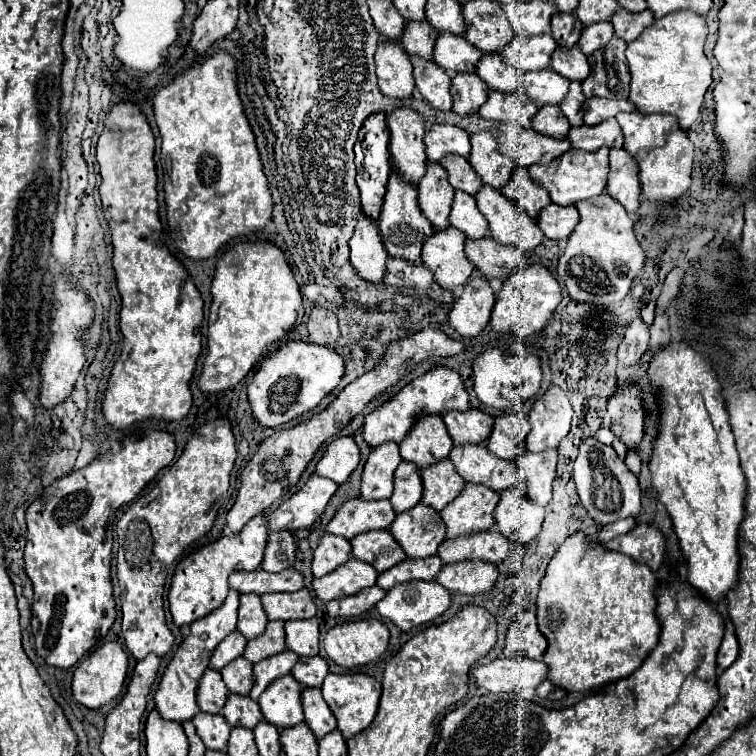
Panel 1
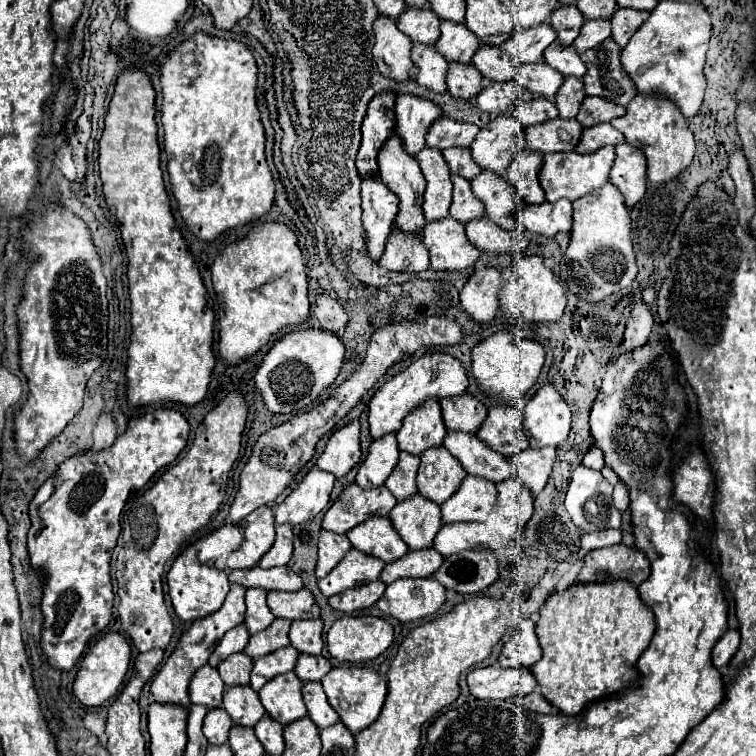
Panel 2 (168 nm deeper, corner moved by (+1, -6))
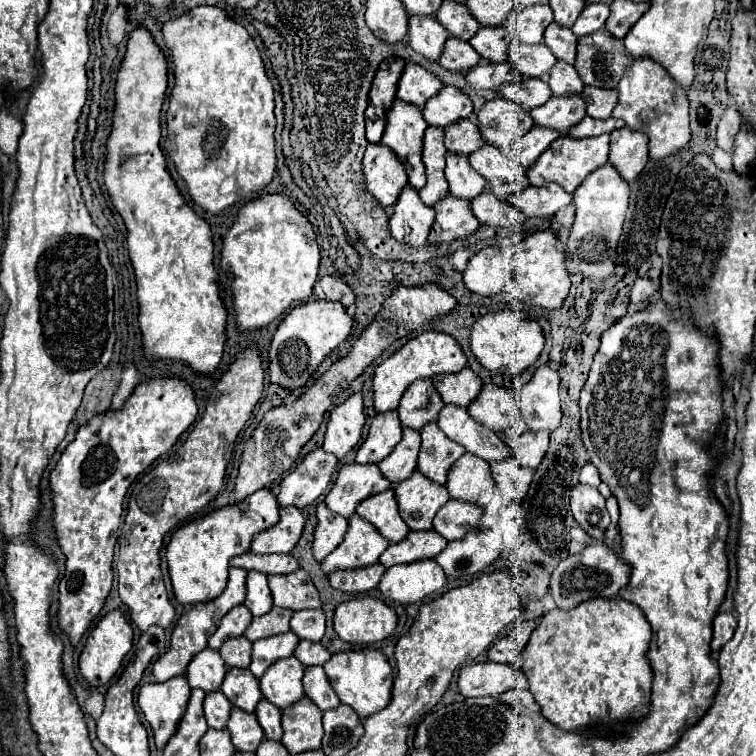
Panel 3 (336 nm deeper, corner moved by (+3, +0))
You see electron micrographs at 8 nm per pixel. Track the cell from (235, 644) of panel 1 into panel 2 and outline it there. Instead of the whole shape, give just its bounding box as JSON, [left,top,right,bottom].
[208,624,250,668]

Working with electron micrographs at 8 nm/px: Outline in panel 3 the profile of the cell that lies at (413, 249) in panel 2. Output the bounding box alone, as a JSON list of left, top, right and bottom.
[390,186,434,246]

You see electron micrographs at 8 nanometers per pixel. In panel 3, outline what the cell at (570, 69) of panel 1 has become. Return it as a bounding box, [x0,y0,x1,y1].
[544,22,576,64]

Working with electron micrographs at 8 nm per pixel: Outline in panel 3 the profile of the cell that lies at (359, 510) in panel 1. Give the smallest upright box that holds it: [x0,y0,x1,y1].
[324,462,392,518]

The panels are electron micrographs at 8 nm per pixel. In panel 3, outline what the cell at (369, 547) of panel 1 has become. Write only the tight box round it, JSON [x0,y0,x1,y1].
[356,490,408,542]

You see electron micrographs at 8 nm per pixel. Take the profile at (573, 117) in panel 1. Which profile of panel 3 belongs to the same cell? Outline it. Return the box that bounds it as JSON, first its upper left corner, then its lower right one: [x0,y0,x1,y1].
[548,60,584,96]

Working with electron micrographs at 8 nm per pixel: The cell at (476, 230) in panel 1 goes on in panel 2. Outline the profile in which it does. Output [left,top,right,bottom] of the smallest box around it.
[450,174,484,224]

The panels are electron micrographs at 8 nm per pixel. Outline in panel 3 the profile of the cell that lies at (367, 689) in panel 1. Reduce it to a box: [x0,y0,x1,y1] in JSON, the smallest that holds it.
[324,650,394,718]

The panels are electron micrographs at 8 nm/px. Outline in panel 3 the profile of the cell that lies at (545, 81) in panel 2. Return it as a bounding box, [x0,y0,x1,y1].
[508,40,556,78]

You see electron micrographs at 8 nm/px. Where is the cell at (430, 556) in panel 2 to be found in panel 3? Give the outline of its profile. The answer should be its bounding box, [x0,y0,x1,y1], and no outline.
[380,530,448,568]

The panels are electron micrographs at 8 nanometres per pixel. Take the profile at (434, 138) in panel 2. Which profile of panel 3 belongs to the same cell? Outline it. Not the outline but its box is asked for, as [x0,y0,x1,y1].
[424,86,472,126]

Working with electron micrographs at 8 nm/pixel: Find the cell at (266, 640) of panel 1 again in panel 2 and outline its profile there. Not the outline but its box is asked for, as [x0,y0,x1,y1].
[244,618,290,660]

